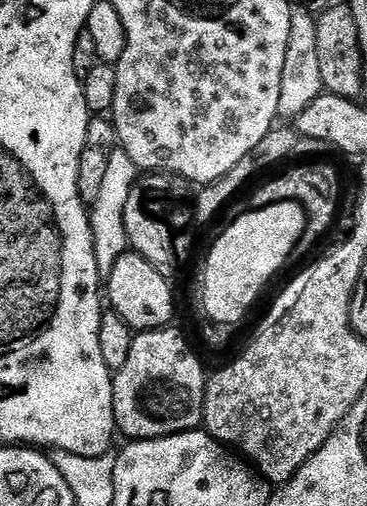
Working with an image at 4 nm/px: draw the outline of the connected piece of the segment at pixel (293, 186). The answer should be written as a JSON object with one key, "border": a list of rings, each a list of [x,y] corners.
{"border":[[[297,166],[263,183],[258,190],[251,191],[247,206],[248,209],[258,210],[280,202],[297,202],[305,210],[305,231],[296,248],[298,255],[305,254],[332,228],[337,218],[337,205],[341,202],[341,178],[333,166]]]}

